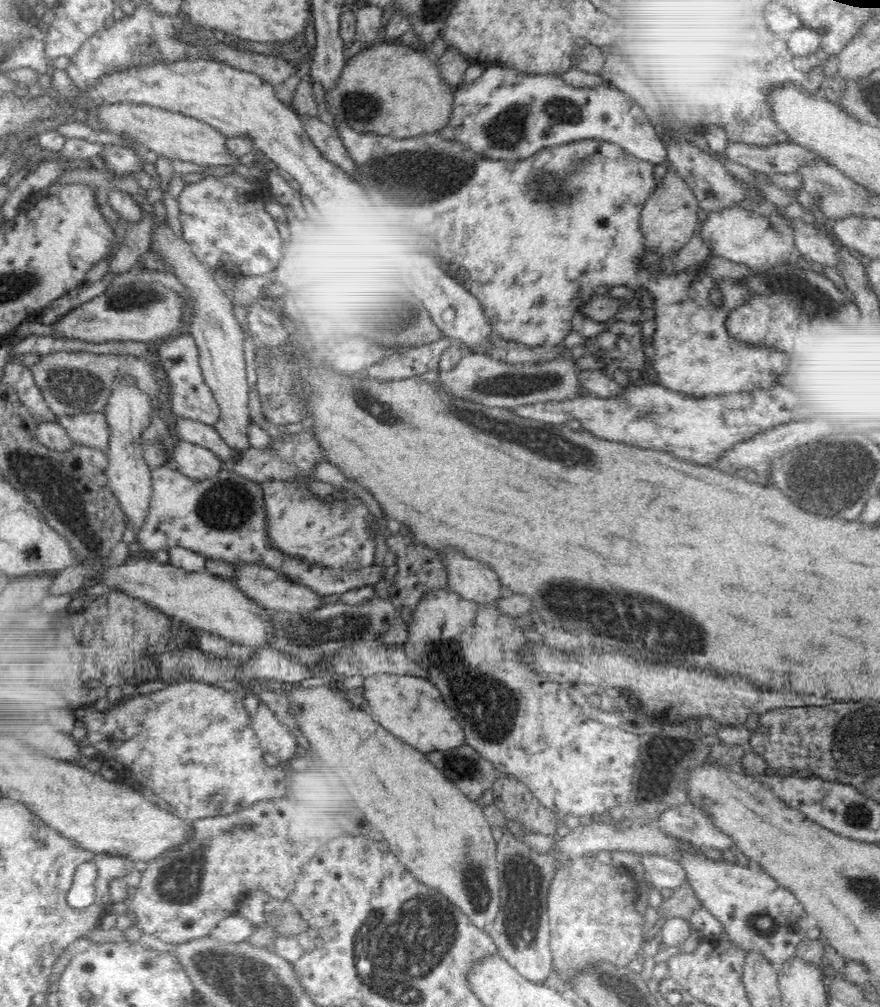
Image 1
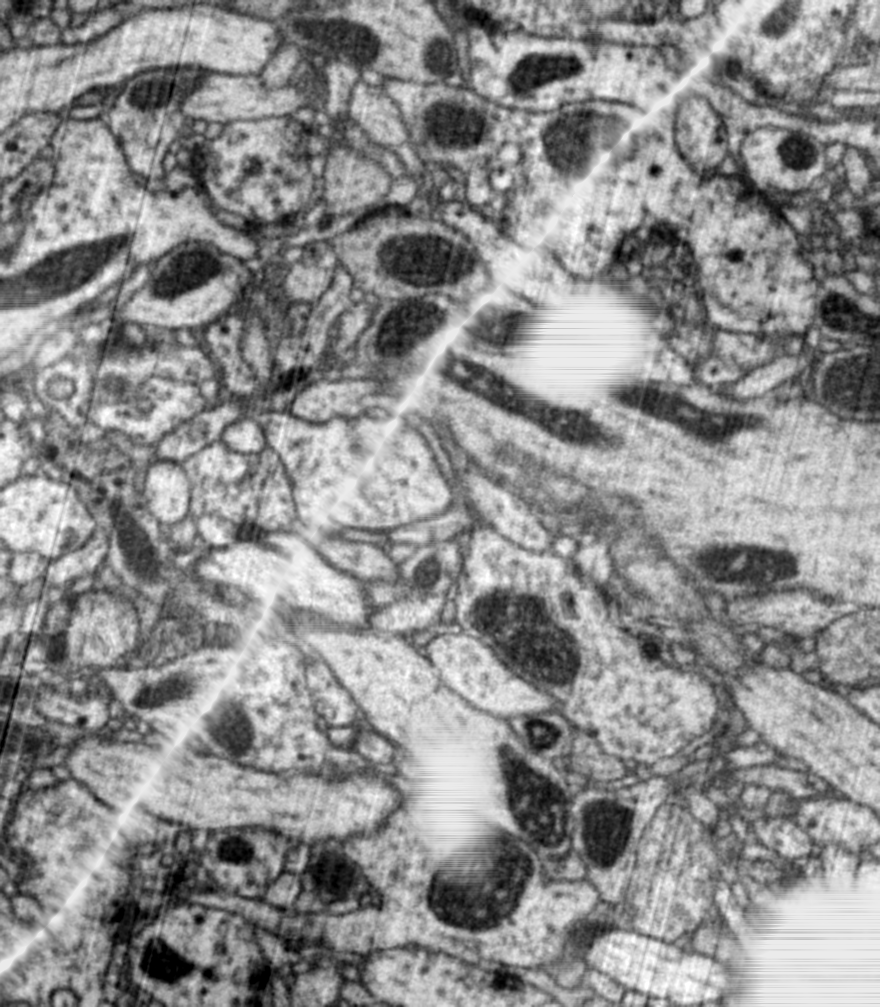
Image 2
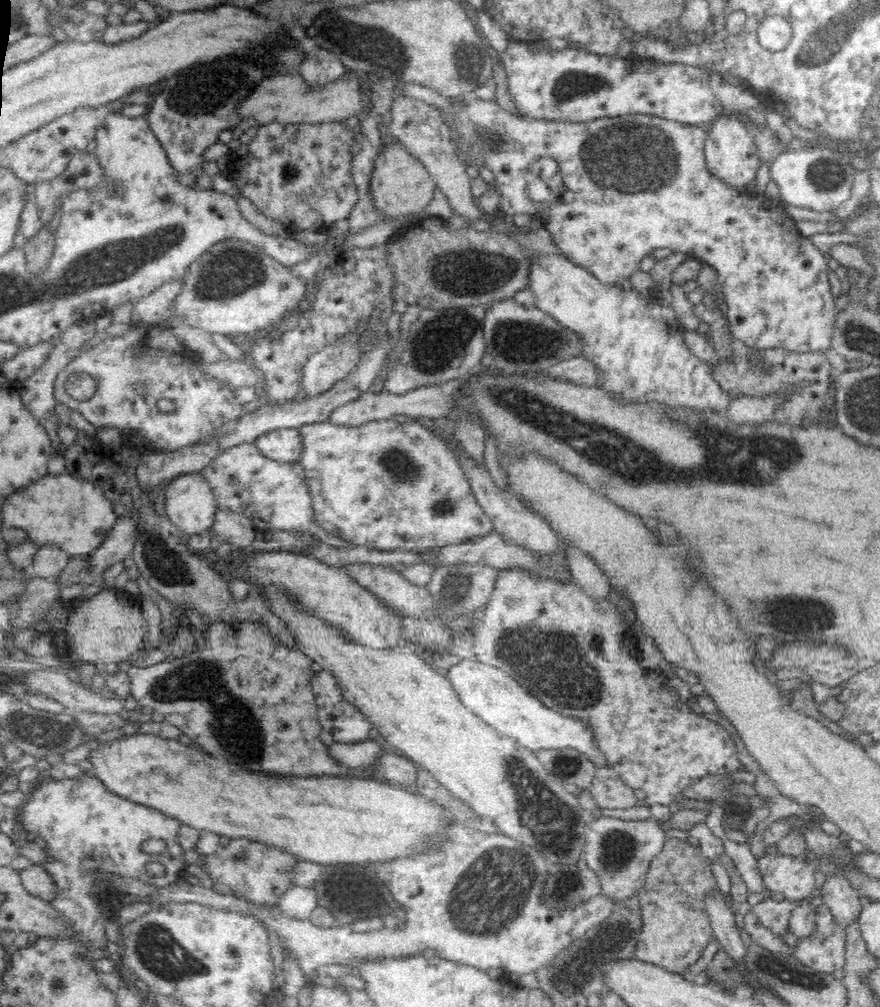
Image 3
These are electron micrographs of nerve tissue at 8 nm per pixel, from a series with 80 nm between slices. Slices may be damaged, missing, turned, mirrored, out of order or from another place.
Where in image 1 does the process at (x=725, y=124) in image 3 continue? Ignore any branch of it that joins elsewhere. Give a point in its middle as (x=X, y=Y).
(x=670, y=216)

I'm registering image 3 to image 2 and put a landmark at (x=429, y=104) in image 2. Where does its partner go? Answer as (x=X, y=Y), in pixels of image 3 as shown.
(x=465, y=117)

